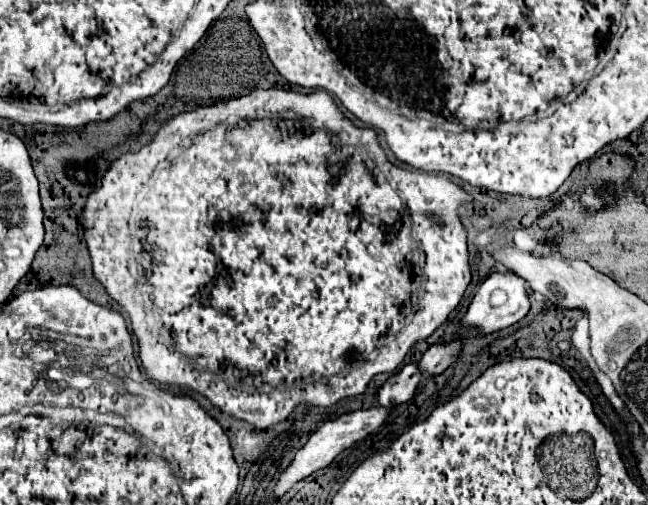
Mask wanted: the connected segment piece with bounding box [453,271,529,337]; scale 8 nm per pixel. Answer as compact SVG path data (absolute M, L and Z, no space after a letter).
M495 271L481 283L481 287L475 293L467 313L459 321L459 329L453 335L455 337L463 335L463 329L477 329L479 335L491 335L491 333L497 333L501 329L507 329L507 327L515 325L527 313L529 313L529 299L527 299L527 293L525 293L523 279L519 279L513 273L503 275L503 273Z

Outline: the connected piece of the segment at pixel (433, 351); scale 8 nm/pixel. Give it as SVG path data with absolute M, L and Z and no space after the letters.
M453 339L445 345L431 345L427 353L423 353L423 357L419 359L421 373L425 377L441 375L457 359L459 349L461 349L461 341L453 341Z

